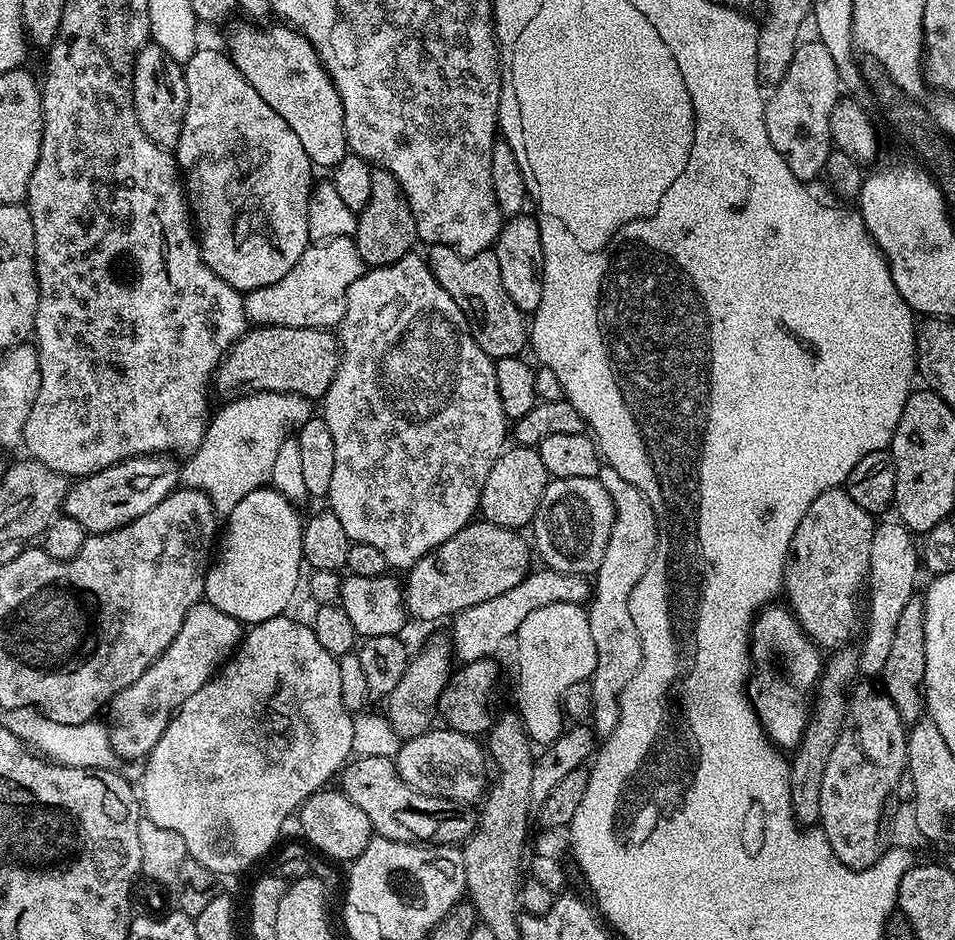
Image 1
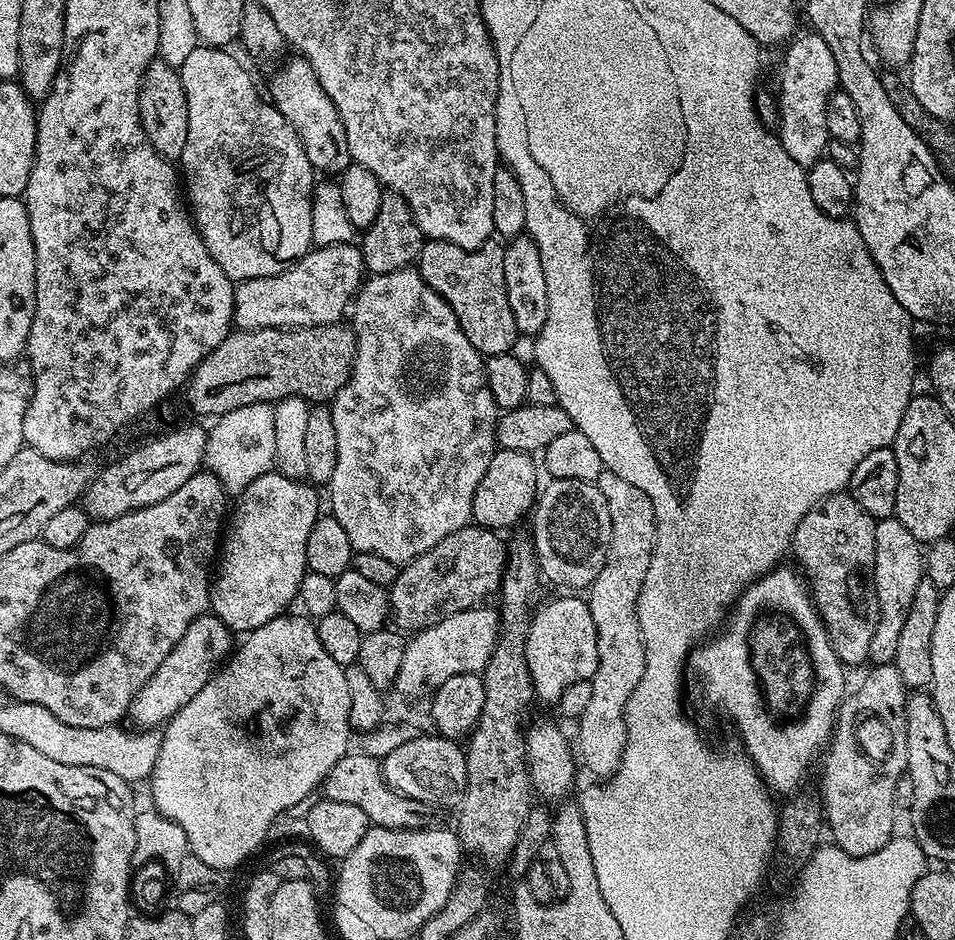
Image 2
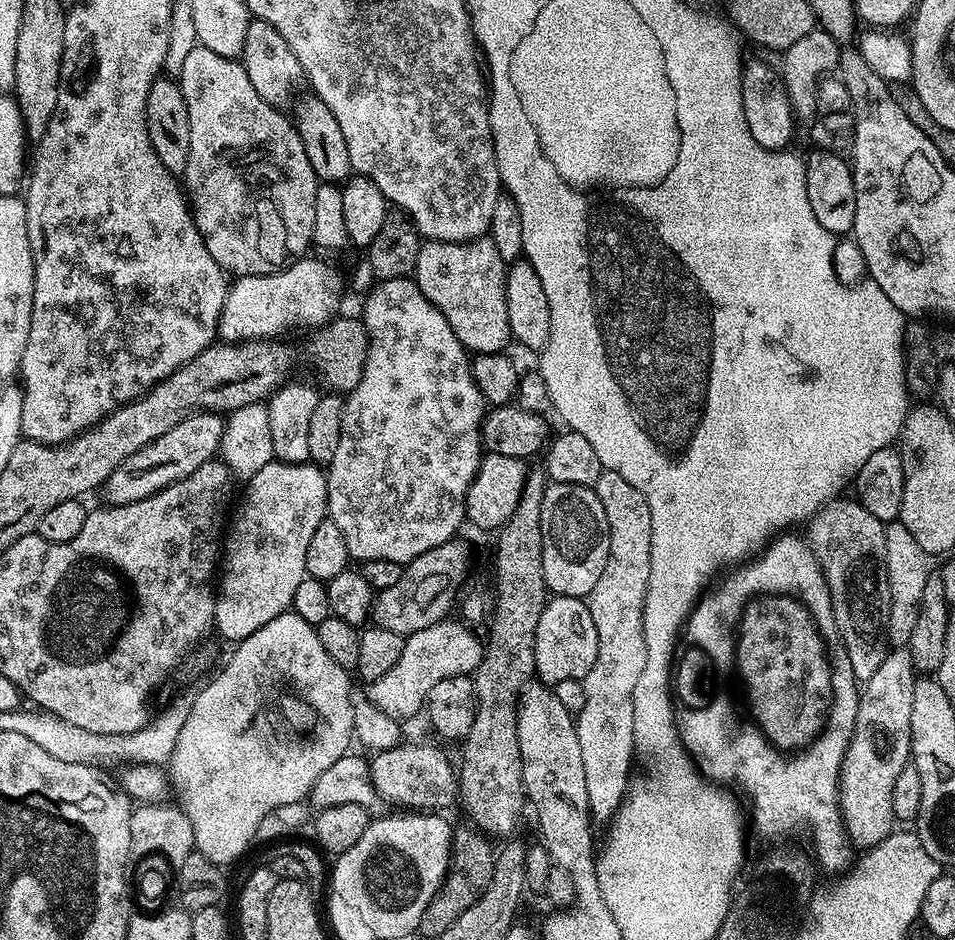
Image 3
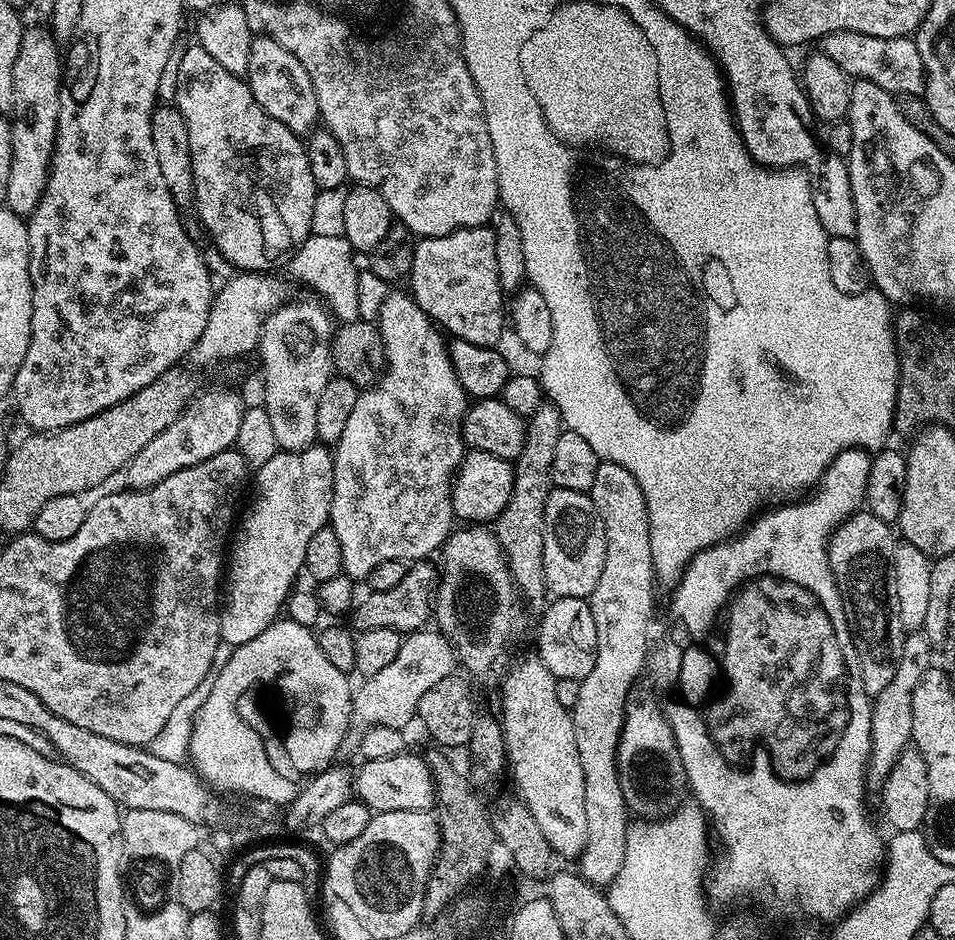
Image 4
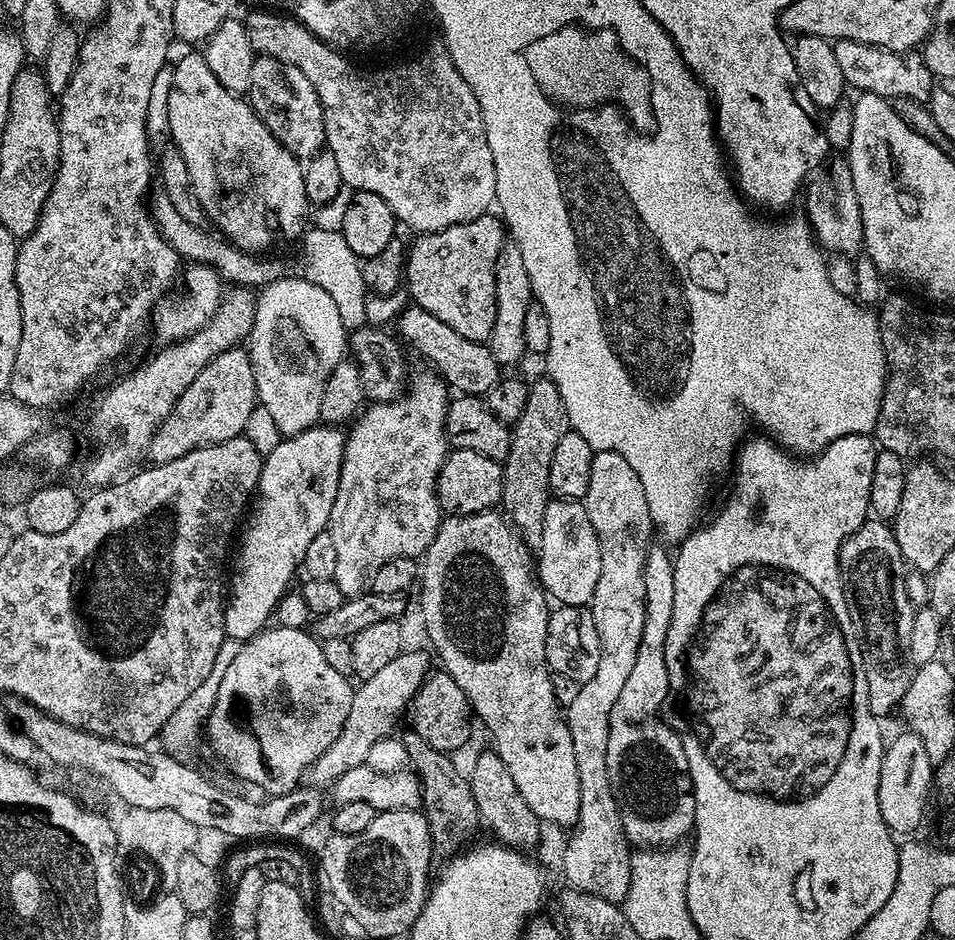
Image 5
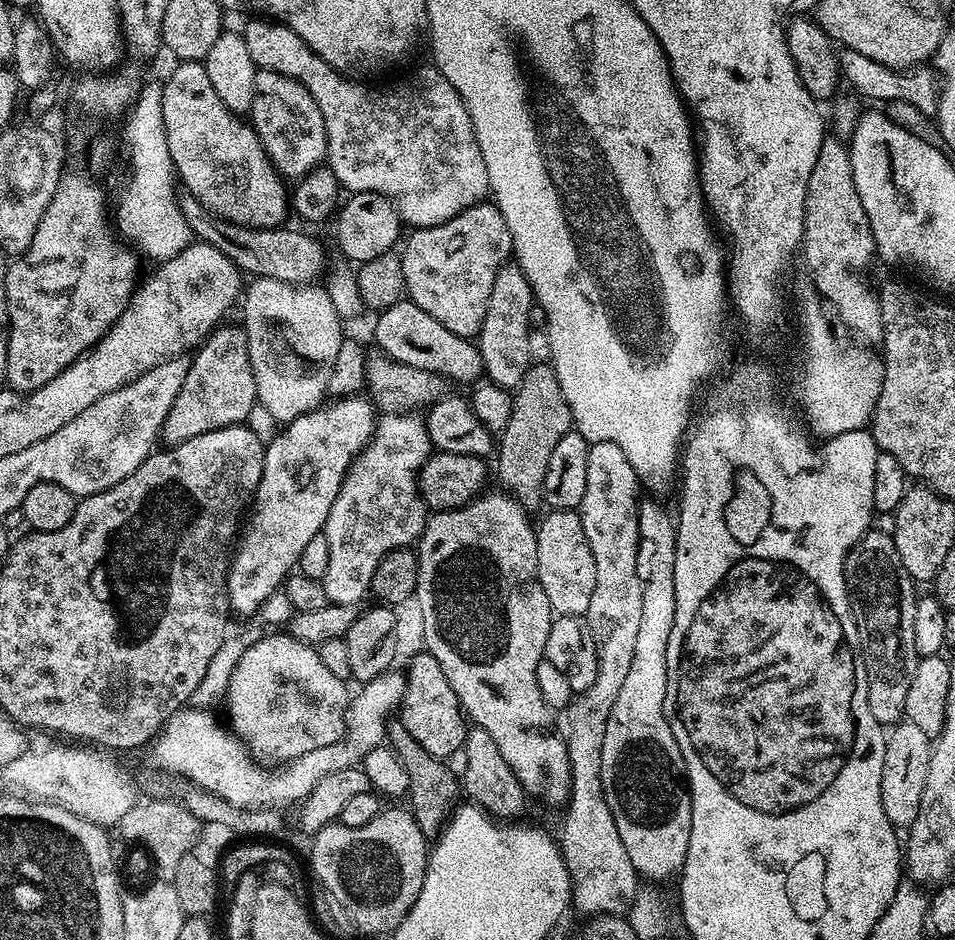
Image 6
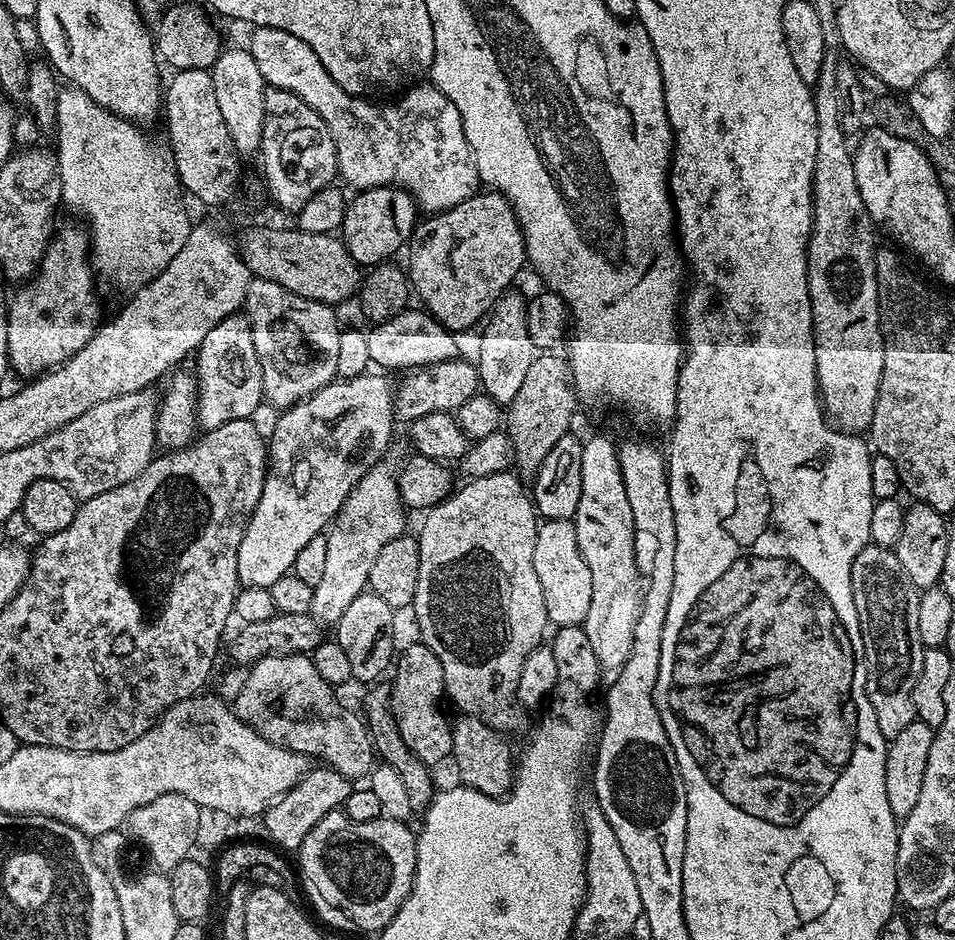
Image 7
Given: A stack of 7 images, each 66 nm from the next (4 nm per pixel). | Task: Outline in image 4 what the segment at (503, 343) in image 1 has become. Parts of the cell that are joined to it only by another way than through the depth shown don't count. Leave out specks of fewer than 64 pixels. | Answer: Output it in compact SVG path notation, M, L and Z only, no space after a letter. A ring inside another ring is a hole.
M491 227L459 228L450 234L417 239L412 249L411 280L410 295L449 337L496 348L504 332L506 336L506 293L500 287Z

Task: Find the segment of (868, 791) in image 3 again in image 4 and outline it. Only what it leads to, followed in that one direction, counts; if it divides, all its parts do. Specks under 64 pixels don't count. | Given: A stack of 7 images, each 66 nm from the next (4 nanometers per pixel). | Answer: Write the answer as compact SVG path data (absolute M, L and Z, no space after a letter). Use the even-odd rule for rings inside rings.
M909 631L904 637L900 661L896 663L894 678L890 678L890 686L879 692L872 700L872 721L870 722L870 754L866 780L869 785L880 786L898 761L899 755L909 747L912 738L912 695L914 686L928 671L933 663L928 635L921 631Z

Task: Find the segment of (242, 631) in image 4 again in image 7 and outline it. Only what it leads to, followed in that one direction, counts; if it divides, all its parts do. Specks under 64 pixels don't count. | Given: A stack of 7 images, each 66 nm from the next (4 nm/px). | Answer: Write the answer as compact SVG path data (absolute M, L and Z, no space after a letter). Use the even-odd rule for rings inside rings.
M372 375L356 376L353 380L337 379L326 387L320 388L314 395L307 396L305 400L299 400L293 408L285 408L280 412L278 422L274 426L272 439L267 441L268 473L262 486L262 498L258 498L258 506L246 526L246 534L242 538L242 546L238 546L238 578L243 587L269 589L274 582L278 582L278 578L289 575L294 566L294 558L298 558L298 550L302 550L302 546L306 546L306 542L310 542L310 538L321 535L331 525L332 521L336 519L336 515L340 513L341 506L346 502L350 490L354 490L356 483L384 458L384 450L392 438L392 424L394 425L394 413L392 410L394 384L393 381L390 382L384 377L387 375Z

